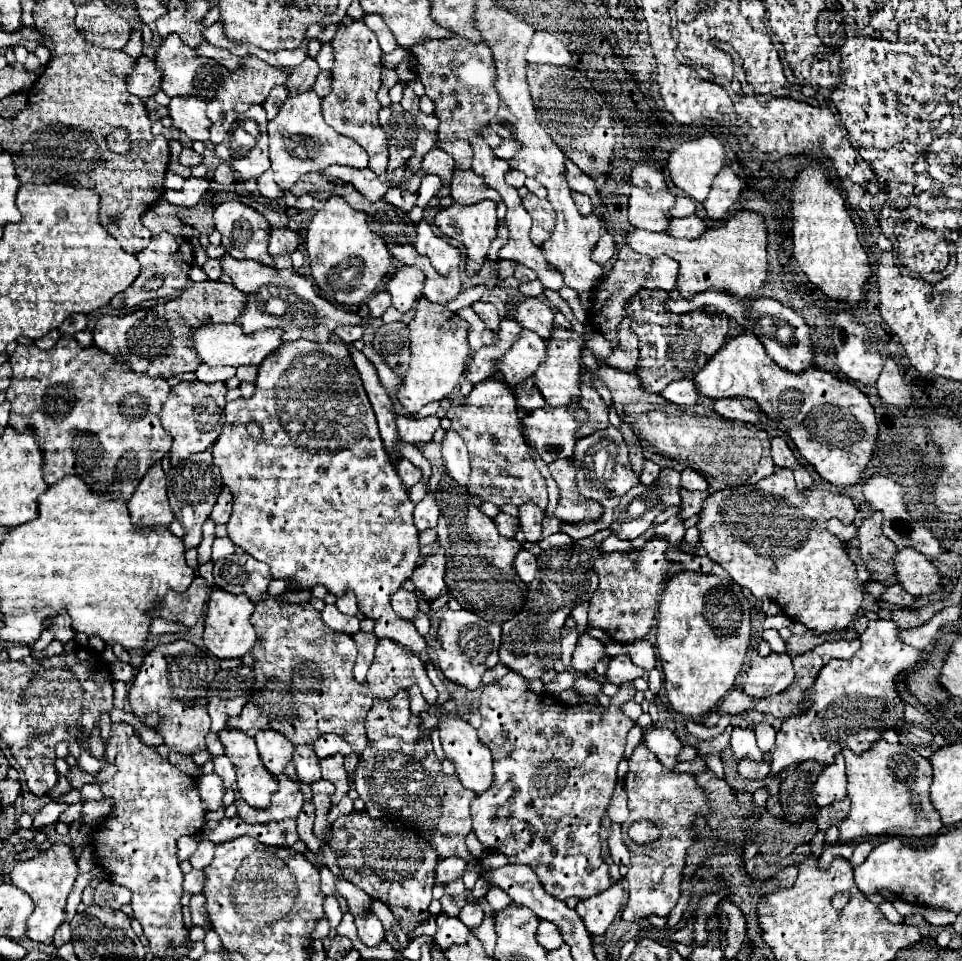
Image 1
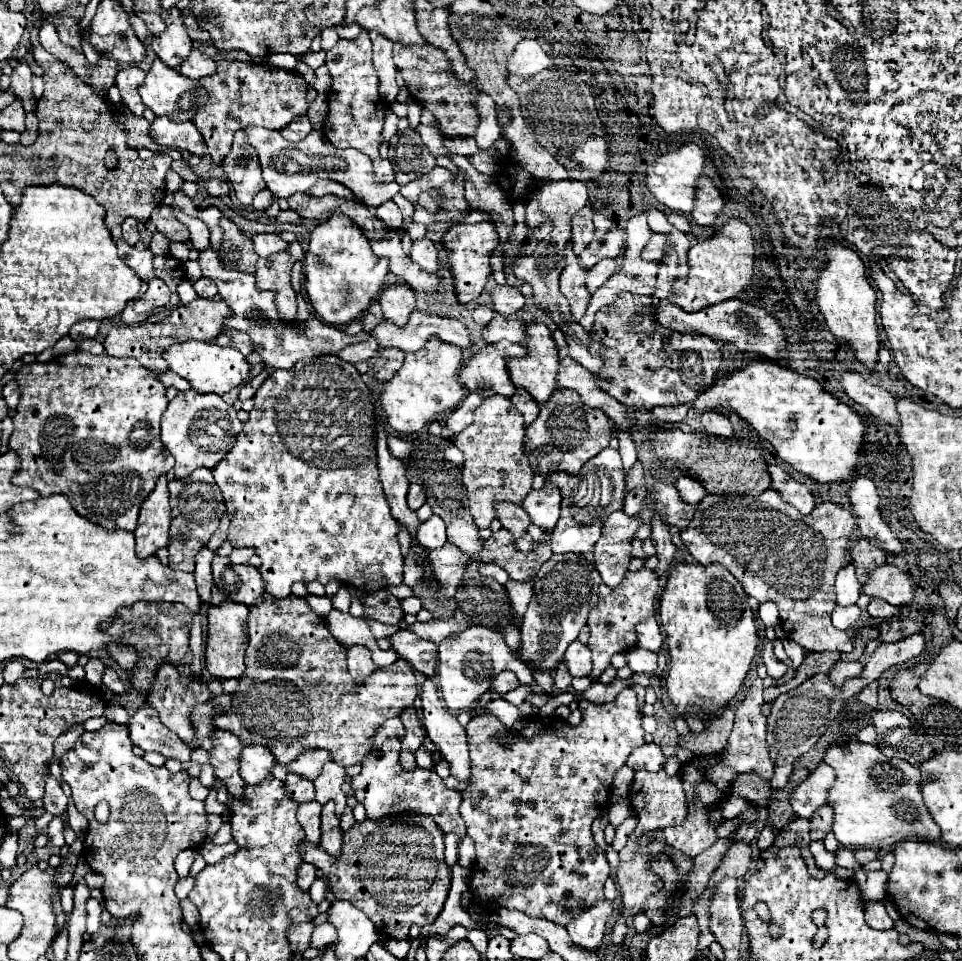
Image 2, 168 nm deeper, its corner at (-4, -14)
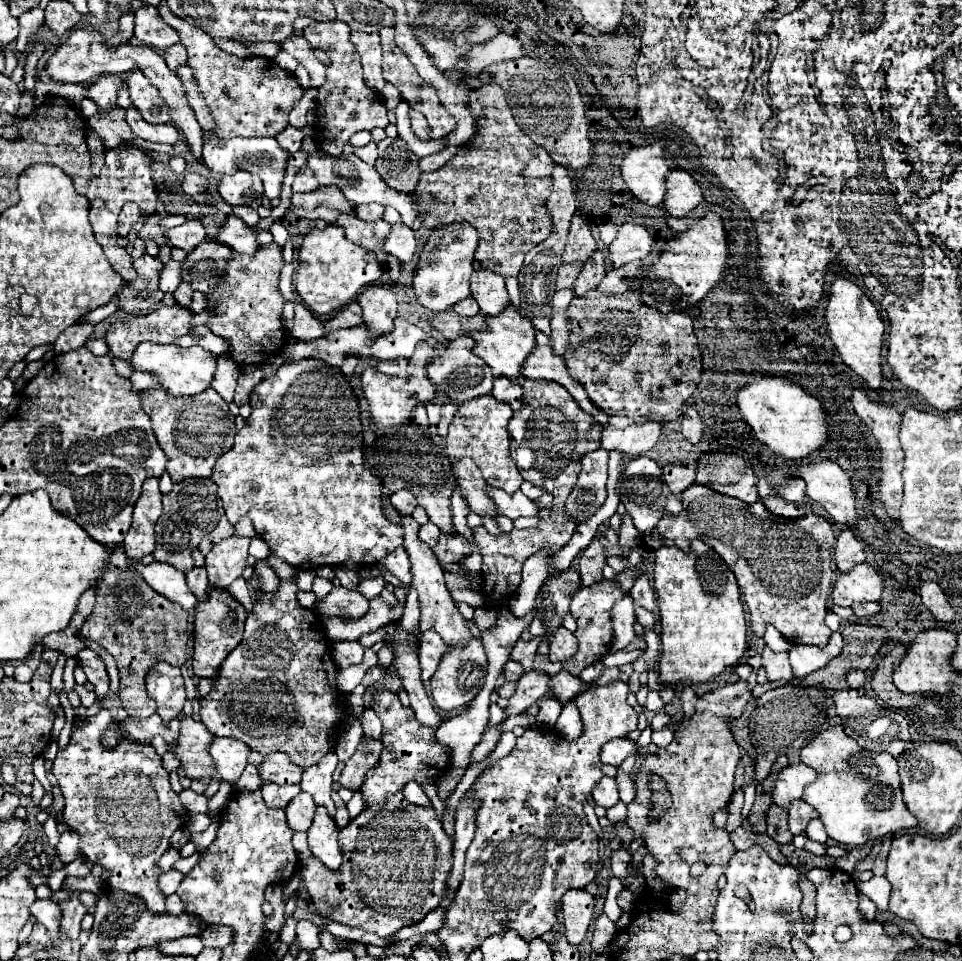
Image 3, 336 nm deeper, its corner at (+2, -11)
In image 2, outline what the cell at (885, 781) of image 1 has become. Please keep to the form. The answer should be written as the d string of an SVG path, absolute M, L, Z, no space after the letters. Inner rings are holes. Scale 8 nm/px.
M858 740L826 748L822 762L832 766L836 772L836 782L826 796L826 804L834 810L832 832L842 846L884 848L908 838L940 838L940 828L926 812L918 788L920 770L910 762L888 758L876 746L862 744Z

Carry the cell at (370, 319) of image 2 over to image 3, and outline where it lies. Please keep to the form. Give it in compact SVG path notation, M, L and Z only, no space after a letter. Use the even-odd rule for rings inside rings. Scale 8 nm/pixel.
M356 301L348 303L348 307L344 307L336 317L326 321L326 331L334 331L334 329L350 329L362 323L362 313L360 313L360 305Z

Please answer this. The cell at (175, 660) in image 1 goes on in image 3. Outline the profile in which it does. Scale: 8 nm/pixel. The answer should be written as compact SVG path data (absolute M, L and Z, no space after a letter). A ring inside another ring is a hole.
M158 663L146 675L148 695L156 701L156 713L164 723L178 717L186 703L186 687L180 675L180 667L170 663Z

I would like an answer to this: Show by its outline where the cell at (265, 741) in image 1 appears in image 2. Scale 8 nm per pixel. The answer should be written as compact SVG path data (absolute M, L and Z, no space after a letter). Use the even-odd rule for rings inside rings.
M250 744L250 746L242 748L240 774L246 784L262 782L270 774L274 764L276 764L276 760L268 748L258 746L258 744Z

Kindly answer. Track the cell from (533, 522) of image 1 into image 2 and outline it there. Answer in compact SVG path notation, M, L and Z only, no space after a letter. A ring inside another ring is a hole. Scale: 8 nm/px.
M498 502L494 512L496 512L496 520L500 520L504 530L508 530L514 536L526 534L526 528L530 526L530 518L524 510L520 510L520 506L510 502Z

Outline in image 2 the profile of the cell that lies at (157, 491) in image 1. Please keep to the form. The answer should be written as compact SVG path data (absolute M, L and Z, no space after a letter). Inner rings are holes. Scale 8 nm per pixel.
M166 476L158 478L158 486L142 504L142 514L138 516L138 526L134 530L138 558L154 556L158 548L164 548L170 542L170 492L166 484Z

